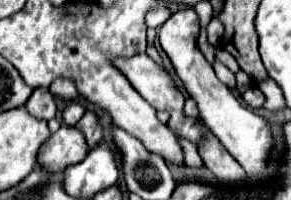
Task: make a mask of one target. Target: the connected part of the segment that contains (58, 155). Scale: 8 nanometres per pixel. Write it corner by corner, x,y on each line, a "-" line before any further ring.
61,126
41,146
37,162
47,170
63,170
69,164
77,164
87,156
89,148
85,136
75,126

